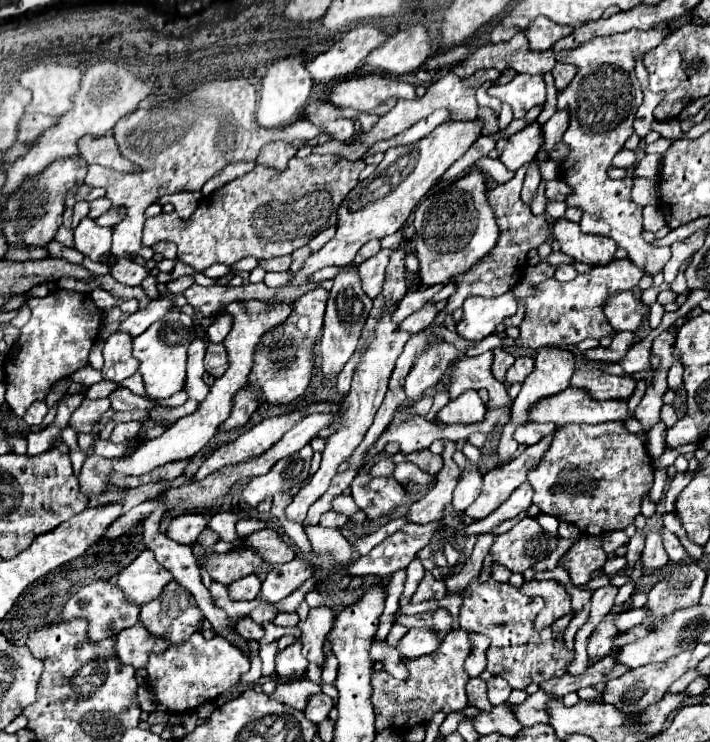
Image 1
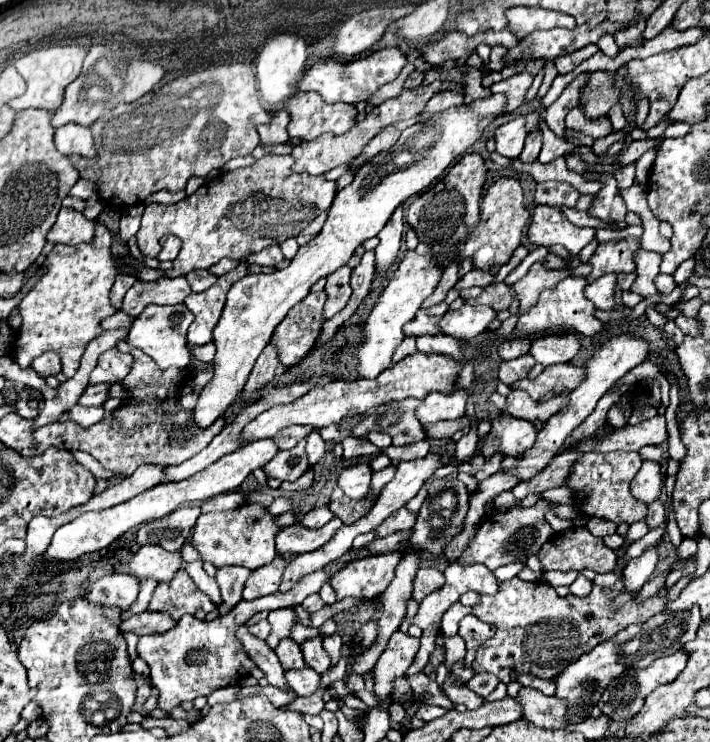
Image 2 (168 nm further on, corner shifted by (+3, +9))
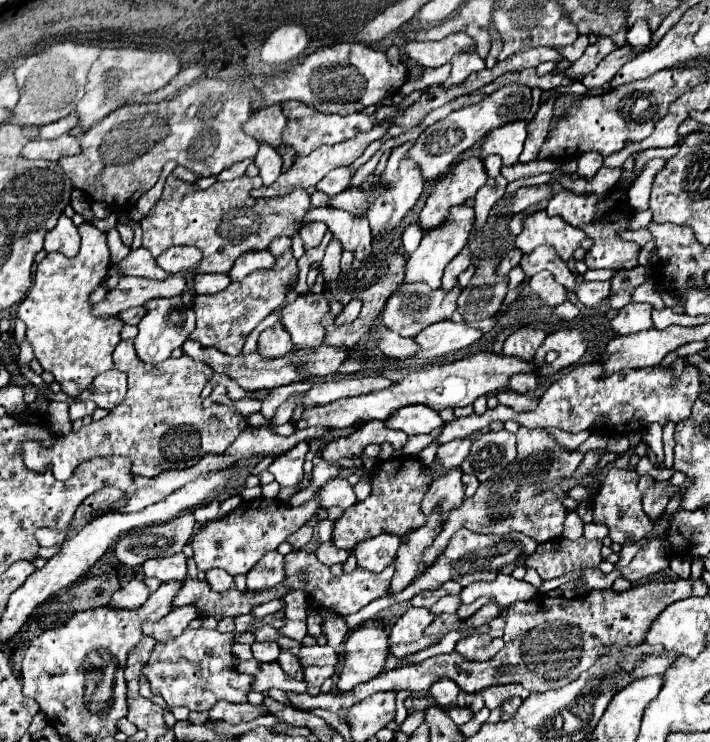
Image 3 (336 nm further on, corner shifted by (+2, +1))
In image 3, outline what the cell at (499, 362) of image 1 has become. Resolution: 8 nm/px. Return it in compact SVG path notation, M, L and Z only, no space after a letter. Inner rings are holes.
M524 327L524 329L518 329L514 331L506 341L504 341L504 349L502 353L504 355L512 355L512 357L520 357L520 359L526 359L526 361L532 361L536 349L542 345L546 333L540 331L540 329L530 329L530 327Z

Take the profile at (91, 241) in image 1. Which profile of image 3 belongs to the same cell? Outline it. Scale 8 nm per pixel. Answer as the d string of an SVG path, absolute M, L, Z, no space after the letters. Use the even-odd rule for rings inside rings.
M66 215L58 219L58 225L44 239L44 249L48 253L58 251L66 257L74 257L78 253L80 233L78 233L78 227L72 223L72 219L68 219Z

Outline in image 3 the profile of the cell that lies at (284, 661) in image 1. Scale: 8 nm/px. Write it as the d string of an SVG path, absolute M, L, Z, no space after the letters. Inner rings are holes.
M284 651L280 657L278 657L278 665L284 669L284 673L288 673L290 677L294 679L302 679L302 665L300 661L290 653L290 651Z

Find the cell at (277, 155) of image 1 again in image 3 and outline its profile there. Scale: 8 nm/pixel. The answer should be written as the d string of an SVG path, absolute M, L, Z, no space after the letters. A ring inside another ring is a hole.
M270 105L266 109L260 109L244 123L246 135L252 135L258 139L258 143L266 143L270 147L282 145L282 131L286 127L286 117L282 115L280 105Z

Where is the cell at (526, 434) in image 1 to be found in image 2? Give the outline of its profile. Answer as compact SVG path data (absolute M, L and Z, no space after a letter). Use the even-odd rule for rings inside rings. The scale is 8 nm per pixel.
M499 415L493 419L491 431L483 439L481 455L485 459L493 457L495 453L501 453L505 457L517 457L525 453L529 447L533 447L535 439L537 431L533 423L511 415Z

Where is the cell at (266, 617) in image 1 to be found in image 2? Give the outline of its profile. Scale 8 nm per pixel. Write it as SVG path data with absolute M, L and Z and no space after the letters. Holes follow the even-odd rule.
M277 553L277 557L267 567L255 569L245 583L243 599L253 601L253 599L275 593L279 589L279 581L281 581L281 575L283 575L285 567L287 567L287 561L283 559L281 553Z

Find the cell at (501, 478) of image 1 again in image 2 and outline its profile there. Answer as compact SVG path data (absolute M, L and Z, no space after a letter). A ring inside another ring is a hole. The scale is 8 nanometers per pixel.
M621 335L621 337L611 337L607 343L603 343L603 347L587 361L587 371L585 371L585 377L583 381L579 383L579 387L575 387L575 391L571 391L567 397L569 397L569 403L557 411L545 425L545 429L537 435L537 441L535 441L535 447L531 447L531 451L525 451L519 459L519 465L515 469L511 469L509 473L521 477L523 481L527 481L529 477L533 477L535 473L541 471L541 467L545 467L553 457L555 453L561 449L561 445L565 443L565 439L571 435L573 429L577 429L595 409L597 401L607 393L607 389L613 387L613 383L617 379L621 379L627 371L631 371L633 367L637 367L639 363L643 363L651 353L651 347L645 339L641 337L635 337L635 335Z

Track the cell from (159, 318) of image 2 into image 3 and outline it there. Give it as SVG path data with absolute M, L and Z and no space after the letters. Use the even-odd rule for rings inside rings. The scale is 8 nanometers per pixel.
M170 297L170 299L150 299L146 305L148 309L146 317L138 323L138 335L134 339L134 347L138 357L148 363L148 365L158 365L162 361L166 361L172 351L180 345L184 345L184 341L190 337L190 333L196 327L196 319L194 319L194 311L190 307L186 307L178 297Z

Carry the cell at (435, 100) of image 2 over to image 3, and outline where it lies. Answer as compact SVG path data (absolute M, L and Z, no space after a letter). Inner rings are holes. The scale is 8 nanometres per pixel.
M468 51L468 53L462 53L462 55L454 55L452 57L452 73L450 73L448 81L444 83L444 89L464 83L464 79L468 79L472 73L476 73L476 71L480 71L484 67L486 67L484 59L474 51Z

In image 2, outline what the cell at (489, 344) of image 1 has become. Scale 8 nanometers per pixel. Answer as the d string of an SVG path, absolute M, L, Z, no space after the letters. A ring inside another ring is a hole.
M439 303L439 305L433 305L433 307L427 307L427 309L419 309L417 317L407 323L403 329L405 331L413 331L413 335L419 335L419 333L439 333L439 329L435 327L435 323L439 323L439 319L445 315L447 311L447 303Z

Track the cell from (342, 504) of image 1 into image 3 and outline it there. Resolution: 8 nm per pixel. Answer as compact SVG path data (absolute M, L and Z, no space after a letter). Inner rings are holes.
M400 455L398 459L388 459L388 461L384 461L376 471L378 471L378 473L374 473L374 477L372 477L372 481L370 481L370 483L372 483L372 493L370 493L364 501L356 503L356 505L352 505L352 507L348 507L348 509L344 509L344 515L334 523L332 541L334 541L334 545L340 547L340 549L350 551L358 541L364 541L364 539L368 539L368 537L376 537L376 533L386 533L386 531L390 531L390 533L402 537L406 531L418 529L418 527L424 525L424 519L426 519L426 517L424 517L422 509L420 509L420 501L422 501L422 497L424 497L424 493L426 493L430 481L428 481L428 477L424 475L422 463L420 463L418 459L414 459L414 457Z

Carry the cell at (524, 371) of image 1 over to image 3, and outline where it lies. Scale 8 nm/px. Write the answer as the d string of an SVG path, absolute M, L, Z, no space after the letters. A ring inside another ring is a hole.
M516 373L516 375L512 375L508 389L516 391L516 393L528 393L528 391L536 389L536 385L538 385L536 373Z

